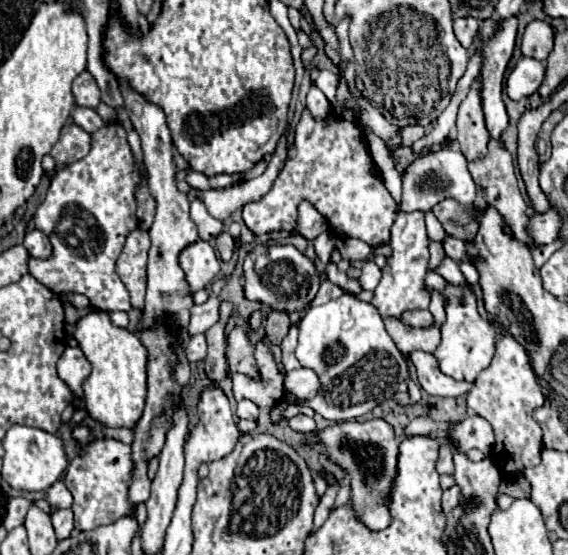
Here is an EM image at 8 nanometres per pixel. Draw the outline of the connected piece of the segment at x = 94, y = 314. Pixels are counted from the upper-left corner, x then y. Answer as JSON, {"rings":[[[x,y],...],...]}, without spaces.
{"rings":[[[90,311],[76,323],[74,339],[92,363],[92,373],[84,381],[86,411],[106,427],[132,427],[142,415],[146,399],[146,347],[136,333],[116,327],[106,311]]]}

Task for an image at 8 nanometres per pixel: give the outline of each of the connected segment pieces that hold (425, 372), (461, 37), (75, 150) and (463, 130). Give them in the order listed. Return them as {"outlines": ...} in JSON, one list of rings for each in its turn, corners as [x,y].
{"outlines":[[[[412,351],[410,353],[410,361],[416,365],[418,369],[418,381],[422,385],[422,389],[430,395],[440,395],[440,397],[460,397],[464,393],[468,393],[474,383],[468,381],[454,381],[452,377],[446,377],[440,369],[438,369],[438,361],[434,359],[434,355],[424,353],[424,351]]],[[[456,17],[454,19],[454,33],[456,33],[456,39],[460,41],[460,45],[464,49],[470,49],[474,43],[476,43],[476,37],[478,37],[478,25],[480,21],[468,17],[468,19],[460,19]]],[[[70,123],[70,125],[64,125],[62,127],[60,139],[52,147],[50,155],[56,159],[56,163],[72,165],[74,161],[80,161],[82,157],[86,157],[86,153],[90,151],[90,145],[92,145],[90,133],[86,133],[78,125]]],[[[478,75],[474,79],[474,83],[470,85],[466,99],[460,105],[458,119],[456,119],[456,127],[458,127],[456,141],[460,143],[460,151],[468,161],[484,157],[486,145],[490,139],[490,135],[486,133],[486,121],[484,121],[484,113],[482,113],[480,91],[482,91],[482,77]]]]}

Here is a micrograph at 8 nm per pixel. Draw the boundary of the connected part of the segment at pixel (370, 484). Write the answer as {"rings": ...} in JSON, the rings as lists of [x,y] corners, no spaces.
{"rings":[[[372,419],[366,423],[344,421],[334,427],[324,429],[316,435],[318,441],[324,443],[326,453],[352,477],[352,495],[350,505],[358,513],[358,519],[368,529],[384,529],[390,525],[388,513],[388,493],[392,487],[392,479],[396,475],[396,457],[398,457],[398,441],[394,437],[392,427],[384,419]]]}

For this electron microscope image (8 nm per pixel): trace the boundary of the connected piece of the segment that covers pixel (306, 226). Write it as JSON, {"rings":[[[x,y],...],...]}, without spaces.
{"rings":[[[306,201],[300,203],[298,207],[298,225],[296,225],[296,233],[300,233],[306,239],[316,239],[320,233],[328,231],[328,225],[324,221],[324,217]]]}

